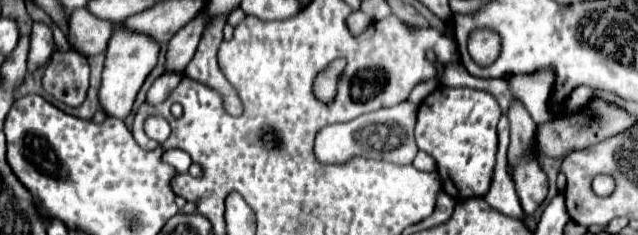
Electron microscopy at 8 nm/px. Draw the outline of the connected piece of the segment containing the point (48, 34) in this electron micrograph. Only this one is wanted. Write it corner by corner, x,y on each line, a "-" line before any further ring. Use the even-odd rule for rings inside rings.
36,21
32,27
32,35
30,35
30,55
28,55
28,69
34,71
38,67
42,67
54,49
54,37
52,37
52,29
46,23

